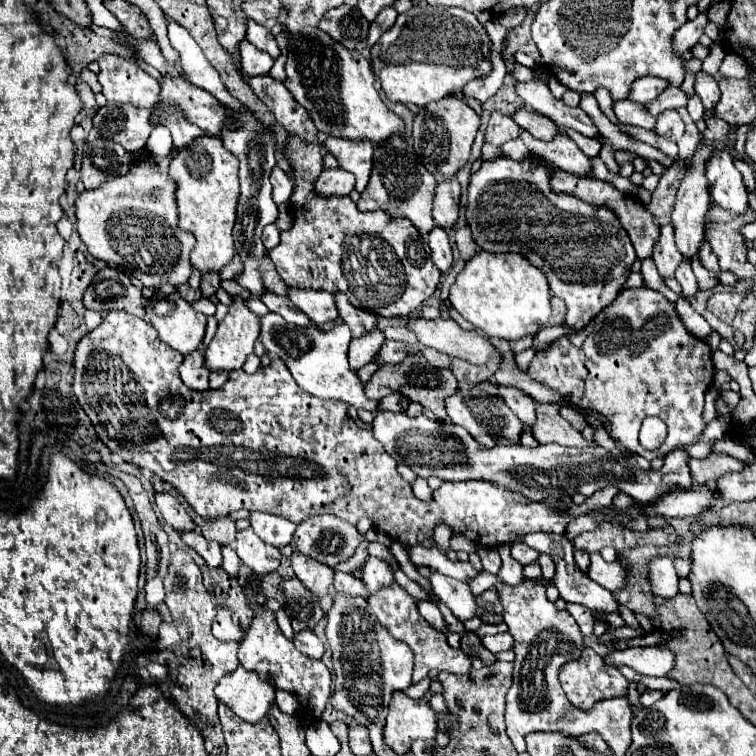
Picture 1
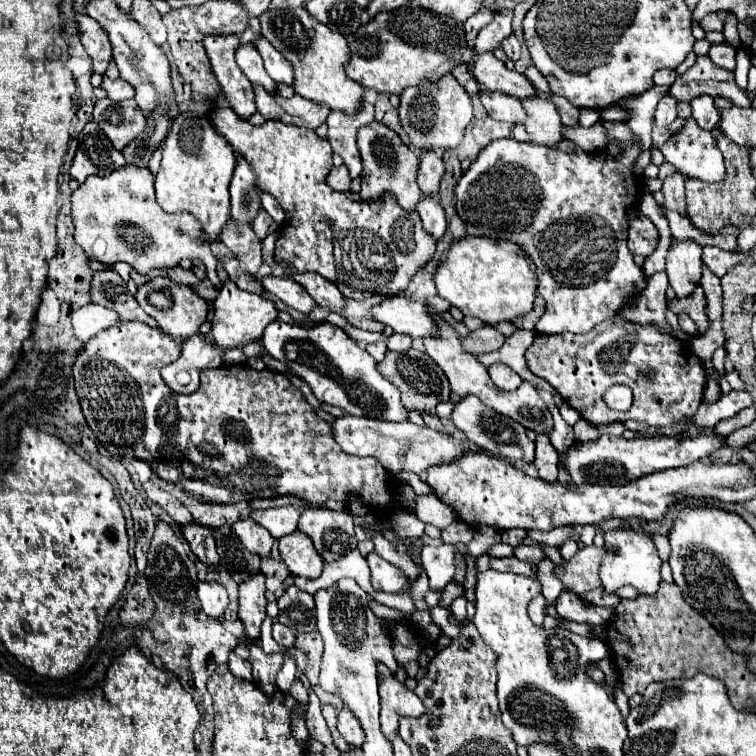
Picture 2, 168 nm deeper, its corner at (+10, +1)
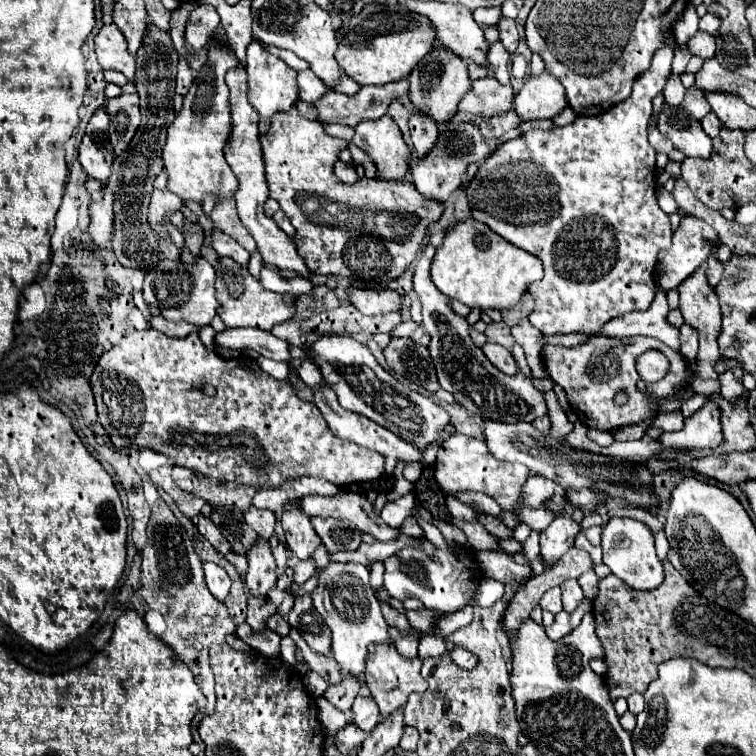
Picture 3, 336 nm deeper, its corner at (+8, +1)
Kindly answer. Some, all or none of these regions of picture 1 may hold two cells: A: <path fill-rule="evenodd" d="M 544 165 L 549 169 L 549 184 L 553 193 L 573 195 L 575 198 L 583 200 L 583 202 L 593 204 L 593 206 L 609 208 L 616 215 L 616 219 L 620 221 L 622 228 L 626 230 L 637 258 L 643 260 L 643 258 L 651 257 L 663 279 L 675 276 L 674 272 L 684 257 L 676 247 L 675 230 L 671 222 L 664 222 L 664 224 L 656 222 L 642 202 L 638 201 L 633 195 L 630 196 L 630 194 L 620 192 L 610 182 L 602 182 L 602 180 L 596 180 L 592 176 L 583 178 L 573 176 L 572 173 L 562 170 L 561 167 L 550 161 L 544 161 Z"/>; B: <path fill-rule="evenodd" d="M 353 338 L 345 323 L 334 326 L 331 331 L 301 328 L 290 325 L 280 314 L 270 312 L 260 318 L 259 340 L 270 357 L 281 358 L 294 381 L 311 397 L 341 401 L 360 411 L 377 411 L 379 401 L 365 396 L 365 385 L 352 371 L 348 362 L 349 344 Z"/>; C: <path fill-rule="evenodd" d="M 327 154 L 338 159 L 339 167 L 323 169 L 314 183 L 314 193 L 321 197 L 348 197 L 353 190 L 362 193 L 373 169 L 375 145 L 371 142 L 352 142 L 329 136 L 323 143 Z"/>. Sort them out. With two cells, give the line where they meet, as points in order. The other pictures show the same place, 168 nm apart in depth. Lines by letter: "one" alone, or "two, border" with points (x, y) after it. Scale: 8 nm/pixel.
A: two, border (660, 224), (658, 226), (657, 238), (652, 246), (651, 256)
B: one
C: two, border (339, 167), (346, 169), (354, 176), (355, 188)

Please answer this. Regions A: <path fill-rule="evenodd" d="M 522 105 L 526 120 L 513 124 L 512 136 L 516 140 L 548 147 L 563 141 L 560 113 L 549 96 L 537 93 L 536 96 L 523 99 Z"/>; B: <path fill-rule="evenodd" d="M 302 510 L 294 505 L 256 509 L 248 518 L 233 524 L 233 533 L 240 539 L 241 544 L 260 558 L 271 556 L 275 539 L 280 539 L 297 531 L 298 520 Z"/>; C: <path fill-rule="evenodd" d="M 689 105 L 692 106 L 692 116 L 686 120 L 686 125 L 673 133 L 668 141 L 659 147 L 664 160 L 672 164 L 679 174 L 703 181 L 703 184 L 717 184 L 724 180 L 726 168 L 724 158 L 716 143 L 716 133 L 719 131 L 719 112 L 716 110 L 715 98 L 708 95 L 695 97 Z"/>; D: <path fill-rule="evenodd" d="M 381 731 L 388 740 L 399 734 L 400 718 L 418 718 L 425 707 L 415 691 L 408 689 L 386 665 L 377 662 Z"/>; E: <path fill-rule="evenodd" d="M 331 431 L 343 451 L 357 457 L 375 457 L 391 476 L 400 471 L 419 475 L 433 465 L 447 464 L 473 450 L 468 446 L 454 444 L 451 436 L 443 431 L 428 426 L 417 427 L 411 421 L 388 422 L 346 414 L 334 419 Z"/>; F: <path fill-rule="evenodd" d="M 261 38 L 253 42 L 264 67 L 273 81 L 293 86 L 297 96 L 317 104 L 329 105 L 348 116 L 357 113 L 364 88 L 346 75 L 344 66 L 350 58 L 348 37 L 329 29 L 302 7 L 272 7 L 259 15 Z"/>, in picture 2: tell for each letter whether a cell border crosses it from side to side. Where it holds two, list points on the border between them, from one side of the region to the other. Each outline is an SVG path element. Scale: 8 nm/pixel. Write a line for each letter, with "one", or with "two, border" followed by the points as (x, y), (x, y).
A: one
B: two, border (249, 517), (261, 524), (274, 539)
C: two, border (691, 117), (702, 128), (715, 133)
D: one
E: one
F: two, border (261, 38), (265, 38), (291, 64), (294, 70), (293, 85)

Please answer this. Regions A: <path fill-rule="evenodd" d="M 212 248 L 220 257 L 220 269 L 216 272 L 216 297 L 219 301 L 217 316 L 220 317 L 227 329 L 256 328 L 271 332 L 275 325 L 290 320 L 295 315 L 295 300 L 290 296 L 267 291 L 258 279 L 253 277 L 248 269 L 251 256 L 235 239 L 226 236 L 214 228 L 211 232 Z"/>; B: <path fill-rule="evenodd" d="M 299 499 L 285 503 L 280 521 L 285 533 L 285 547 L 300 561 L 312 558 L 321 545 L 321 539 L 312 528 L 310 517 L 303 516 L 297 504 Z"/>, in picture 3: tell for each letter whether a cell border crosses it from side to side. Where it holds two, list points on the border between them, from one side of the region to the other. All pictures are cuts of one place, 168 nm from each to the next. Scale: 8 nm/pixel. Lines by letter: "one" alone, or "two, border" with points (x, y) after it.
A: two, border (220, 258), (228, 257), (246, 268)
B: one

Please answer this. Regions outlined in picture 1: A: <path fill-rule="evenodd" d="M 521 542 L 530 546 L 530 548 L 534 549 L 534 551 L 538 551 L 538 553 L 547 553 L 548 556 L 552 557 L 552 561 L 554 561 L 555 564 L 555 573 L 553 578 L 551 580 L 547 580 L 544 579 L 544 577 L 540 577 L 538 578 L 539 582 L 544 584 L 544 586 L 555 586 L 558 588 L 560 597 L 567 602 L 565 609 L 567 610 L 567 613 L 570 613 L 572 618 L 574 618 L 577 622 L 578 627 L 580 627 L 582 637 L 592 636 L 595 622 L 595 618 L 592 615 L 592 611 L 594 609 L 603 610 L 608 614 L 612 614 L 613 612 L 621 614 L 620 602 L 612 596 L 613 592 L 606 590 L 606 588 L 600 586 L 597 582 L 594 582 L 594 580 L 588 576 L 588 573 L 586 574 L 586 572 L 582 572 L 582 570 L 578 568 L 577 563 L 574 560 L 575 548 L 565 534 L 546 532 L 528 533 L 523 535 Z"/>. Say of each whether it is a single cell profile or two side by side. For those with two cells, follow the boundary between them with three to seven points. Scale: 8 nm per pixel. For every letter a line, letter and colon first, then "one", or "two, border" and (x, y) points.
A: two, border (567, 603), (574, 602), (585, 605), (591, 611)

